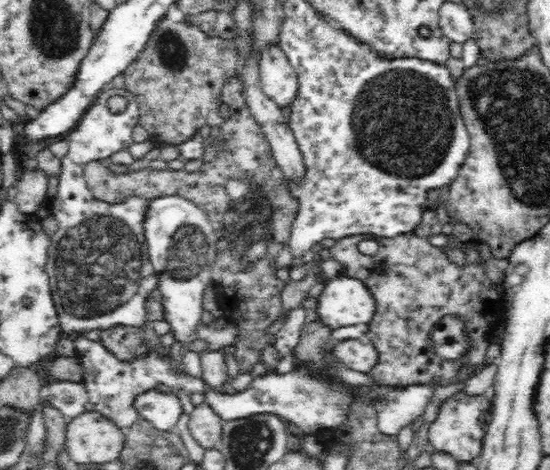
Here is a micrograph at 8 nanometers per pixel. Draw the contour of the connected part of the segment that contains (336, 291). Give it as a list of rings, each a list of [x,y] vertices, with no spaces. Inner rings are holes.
[[[338,275],[330,278],[317,305],[318,316],[332,329],[370,324],[376,303],[367,285],[359,279]]]

